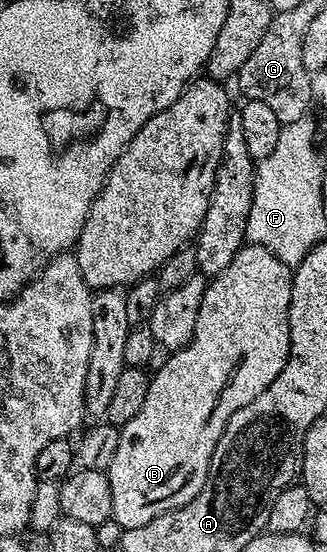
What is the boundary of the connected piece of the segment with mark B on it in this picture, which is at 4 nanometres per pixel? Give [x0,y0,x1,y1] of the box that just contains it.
[108,243,293,530]

